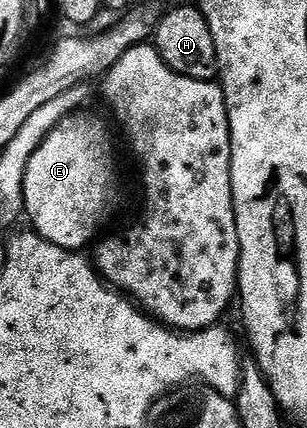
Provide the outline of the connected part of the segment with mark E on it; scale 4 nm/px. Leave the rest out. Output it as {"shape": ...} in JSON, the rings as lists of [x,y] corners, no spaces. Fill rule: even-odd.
{"shape":[[[76,111],[64,117],[62,123],[56,125],[39,144],[37,151],[29,159],[23,184],[22,208],[25,213],[27,209],[27,217],[31,220],[30,228],[49,239],[49,243],[57,243],[57,247],[72,251],[86,250],[86,245],[90,246],[100,236],[99,228],[115,205],[115,145],[111,142],[111,133],[107,130],[106,123],[87,112]]]}

